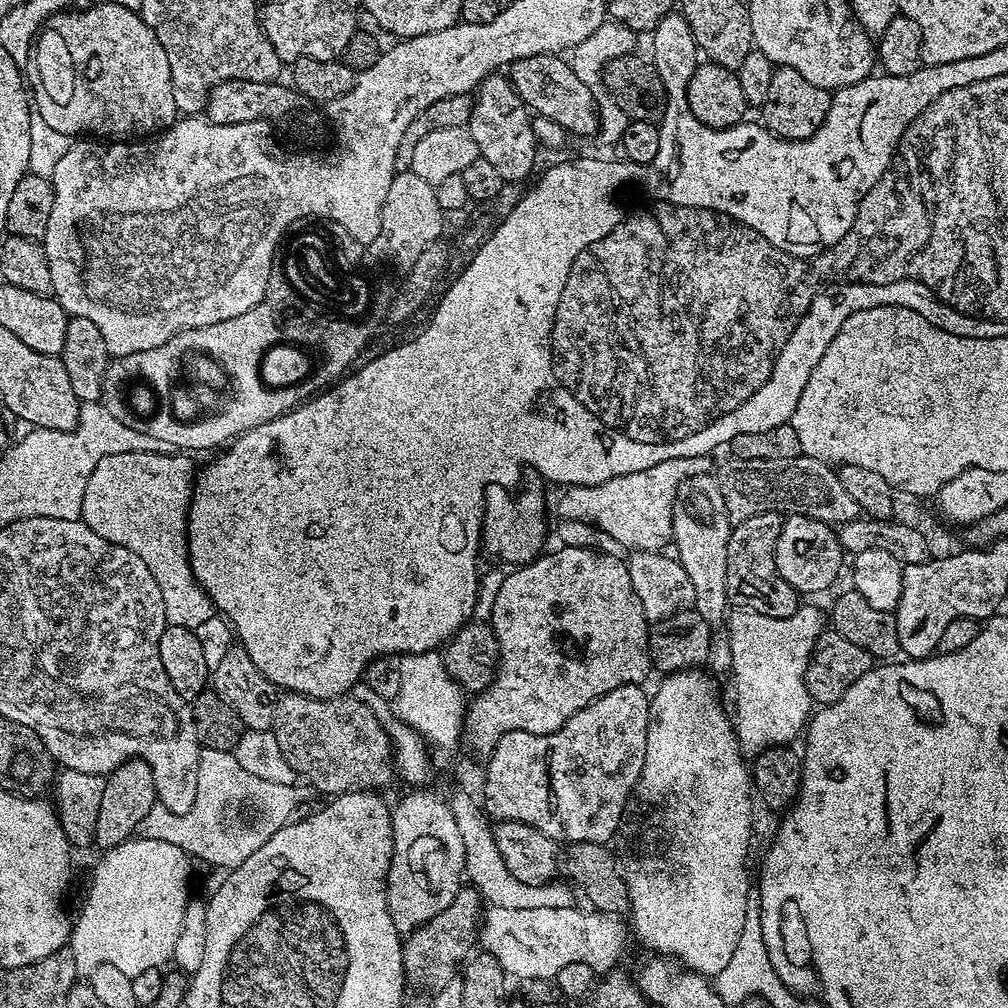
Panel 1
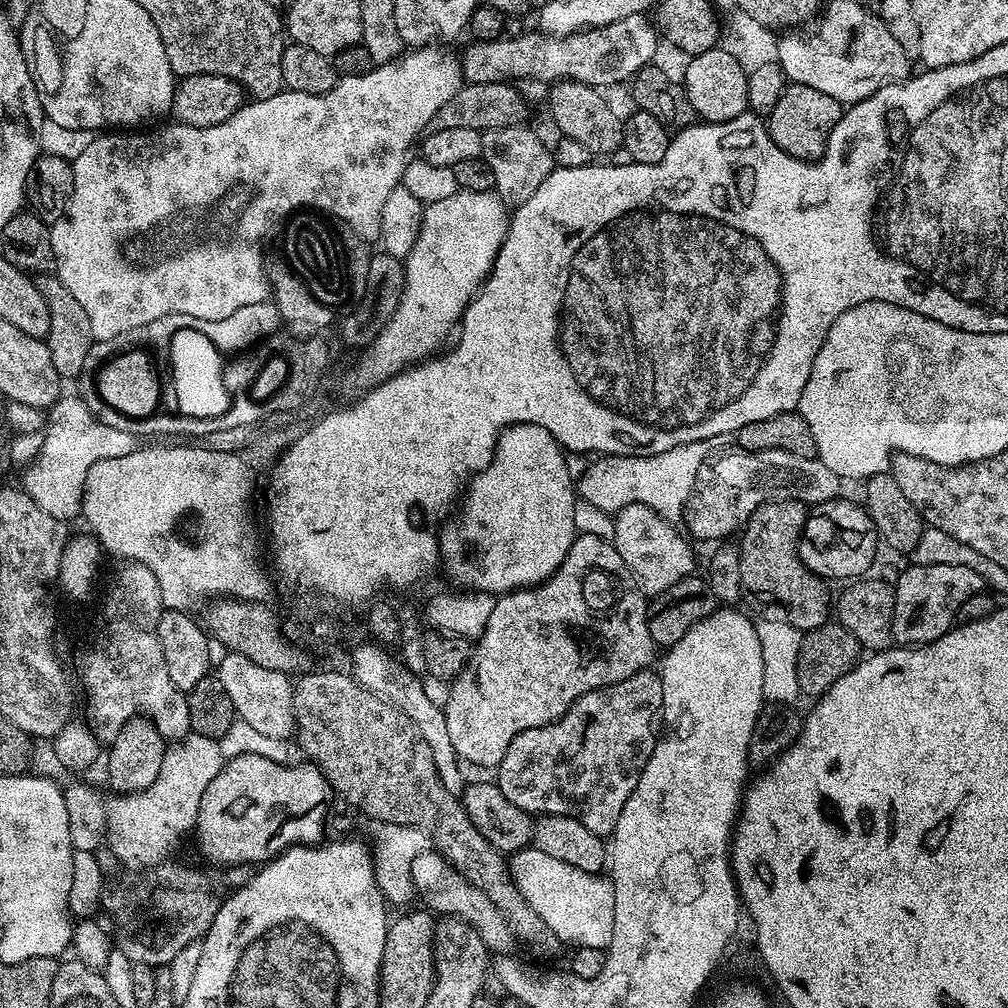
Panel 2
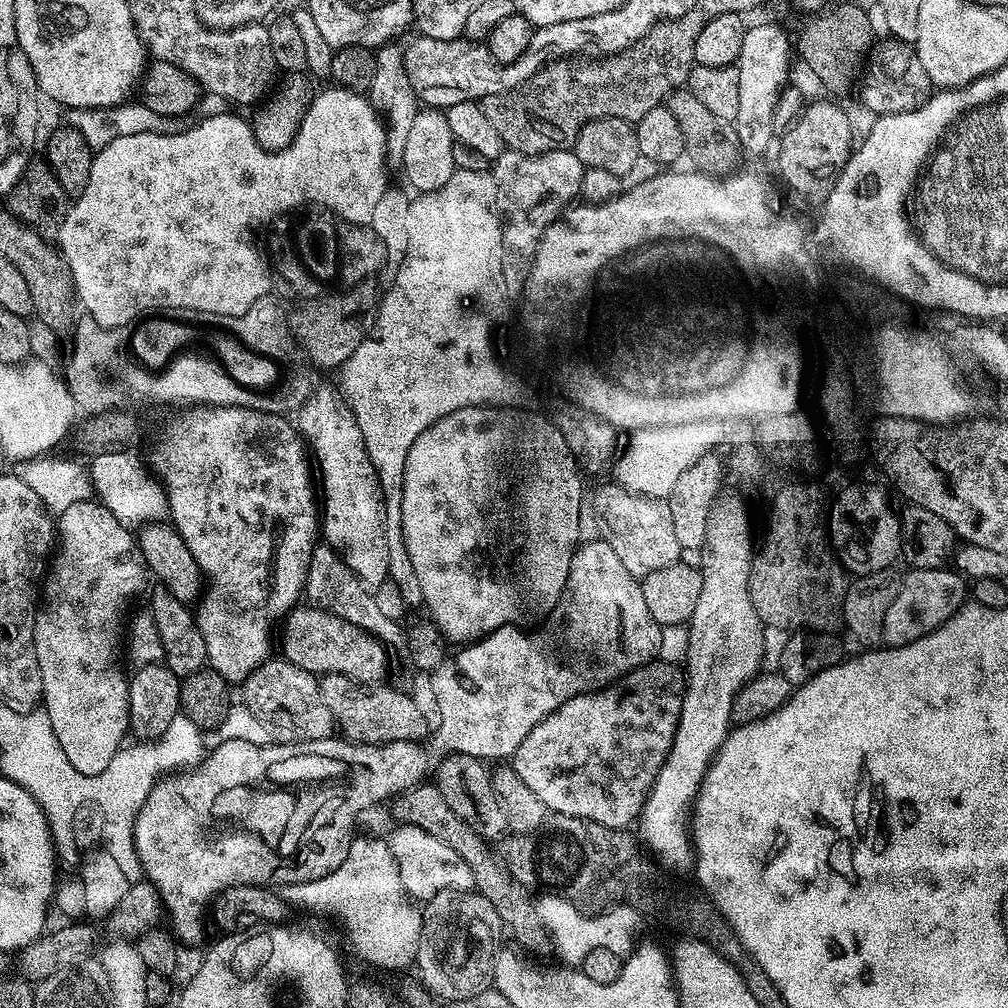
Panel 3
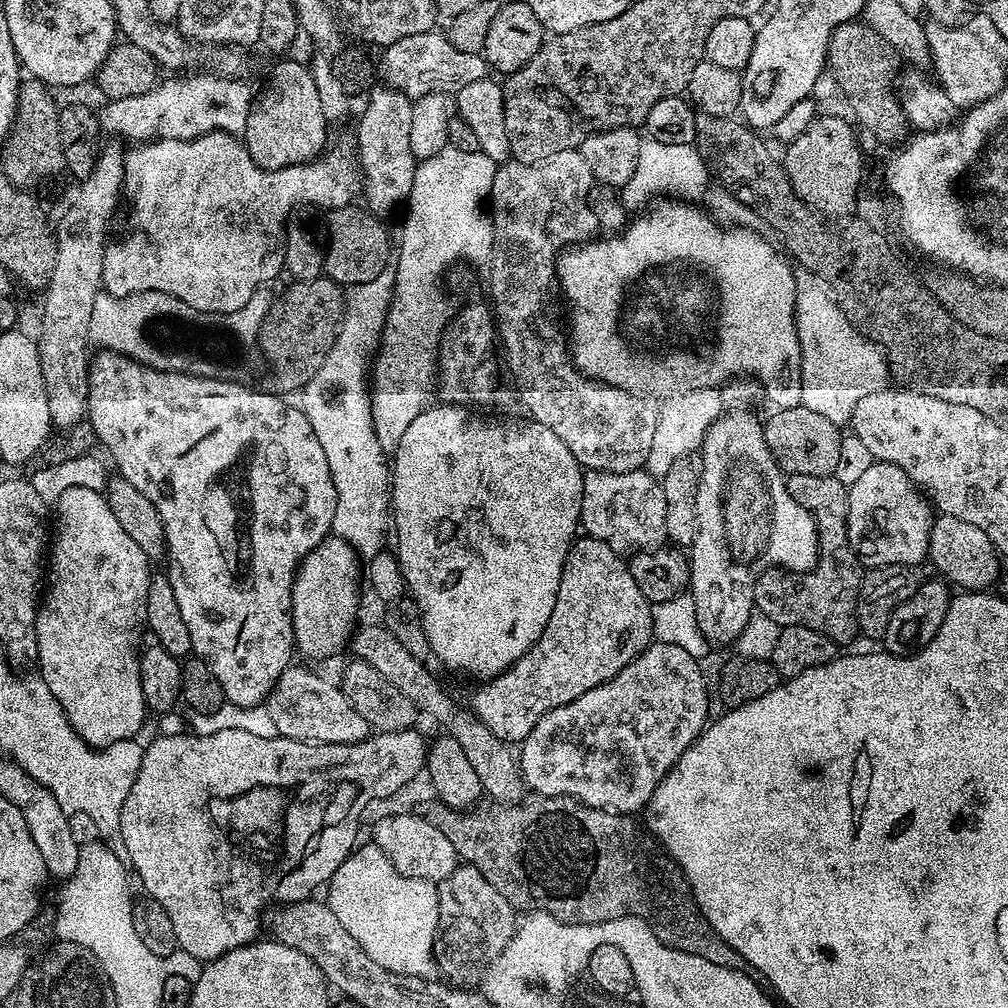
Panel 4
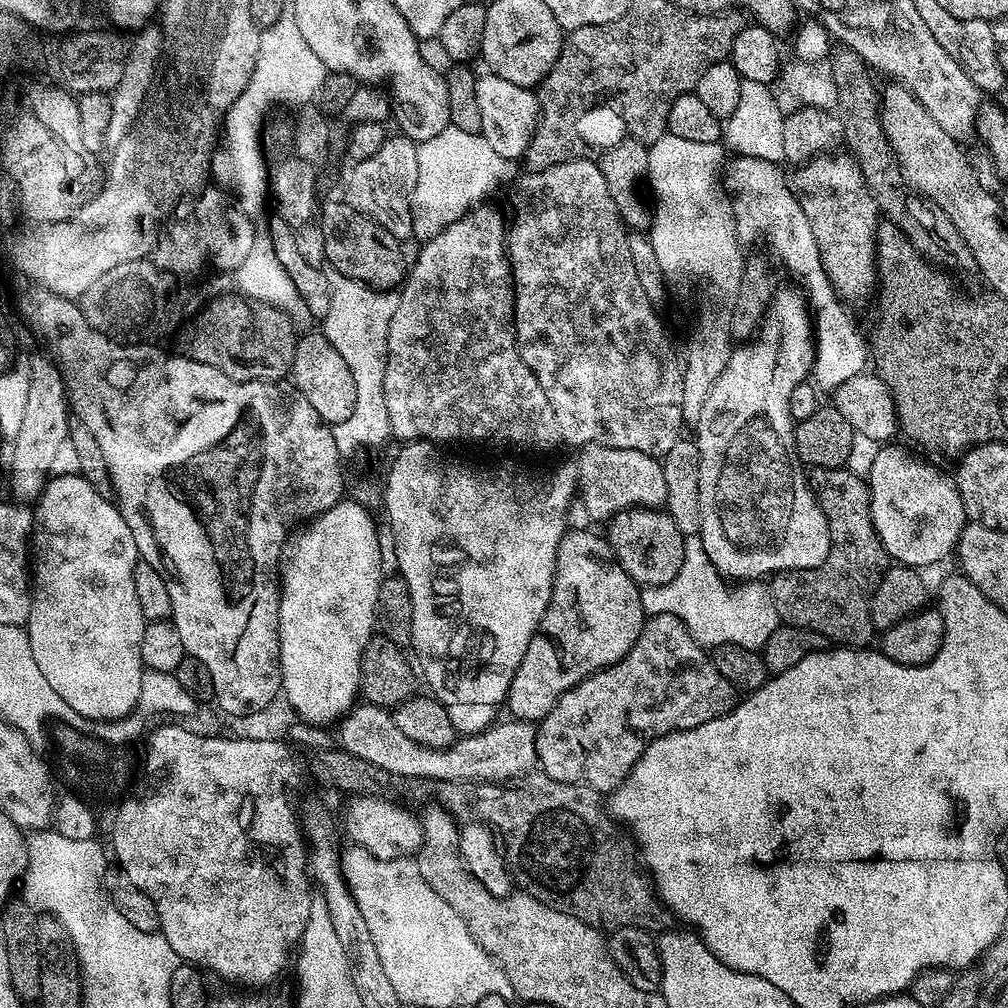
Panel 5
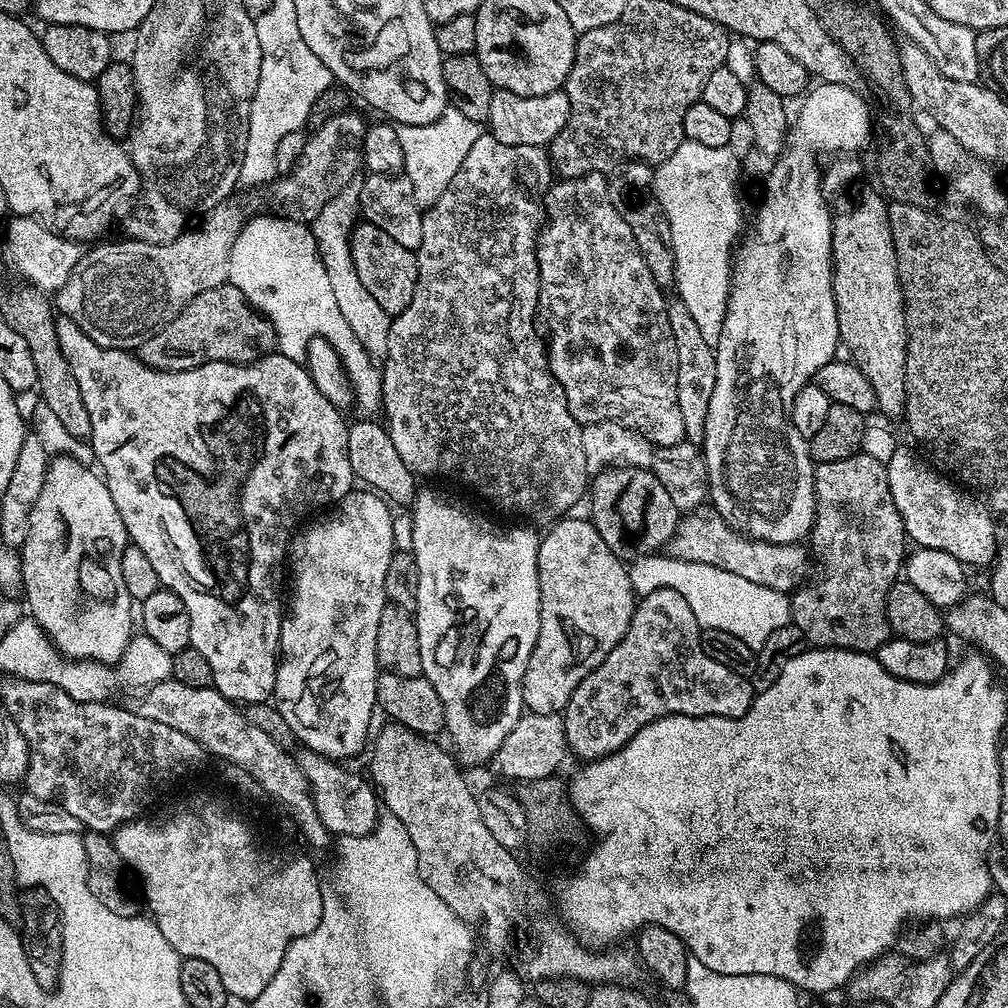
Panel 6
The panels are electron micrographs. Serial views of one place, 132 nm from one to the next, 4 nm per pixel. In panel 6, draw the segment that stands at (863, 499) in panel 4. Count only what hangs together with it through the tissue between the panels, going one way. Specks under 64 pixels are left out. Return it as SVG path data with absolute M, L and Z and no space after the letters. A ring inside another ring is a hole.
M900 446L886 464L890 494L904 523L905 537L911 543L913 540L913 545L922 548L946 550L946 554L954 554L954 558L958 558L965 566L991 565L998 551L997 521L993 513L985 505L984 509L972 497L975 495L971 491L953 482L945 473L933 467L923 455L920 456L915 456L910 449Z

